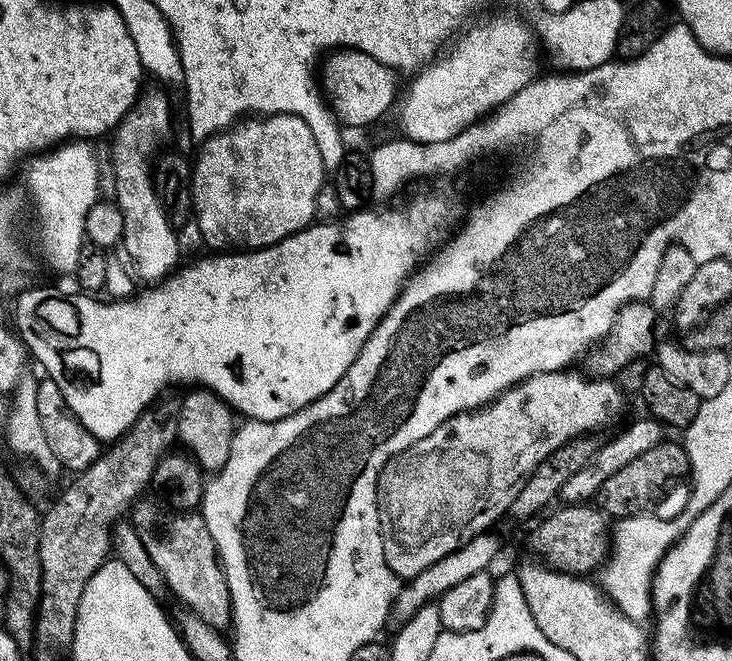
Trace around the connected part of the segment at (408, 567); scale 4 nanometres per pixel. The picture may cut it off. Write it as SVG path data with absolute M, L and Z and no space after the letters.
M572 371L537 372L534 376L528 376L519 384L515 384L513 388L508 388L505 392L500 393L495 400L484 407L473 408L471 412L459 412L457 416L450 417L434 430L430 430L430 434L426 434L426 438L414 442L414 446L402 450L384 463L376 483L376 501L380 504L382 550L386 554L386 562L390 566L390 570L400 577L401 581L412 580L418 574L422 574L422 570L426 570L426 566L434 566L434 562L446 558L446 554L454 554L454 550L458 550L463 544L470 542L470 538L489 531L493 527L491 524L495 522L496 516L502 515L503 512L505 515L511 509L514 498L518 498L518 494L522 490L522 486L526 486L530 474L534 474L534 470L538 470L538 466L547 456L554 454L554 450L558 450L566 441L572 440L575 436L587 436L595 433L595 428L610 423L623 410L624 396L620 393L619 386L615 384L617 382L615 379L593 378L583 371L581 371L582 373Z

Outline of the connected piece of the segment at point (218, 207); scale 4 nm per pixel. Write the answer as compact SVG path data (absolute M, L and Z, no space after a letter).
M261 116L259 118L244 118L224 129L214 136L208 137L199 145L200 153L194 159L192 170L192 199L194 201L195 219L200 219L200 236L209 244L212 250L255 250L266 248L270 244L277 244L285 240L287 236L293 236L301 232L309 224L313 223L316 211L314 210L314 198L318 198L318 190L326 182L326 169L322 162L322 154L318 154L318 142L314 142L314 134L310 134L310 126L302 122L297 116Z

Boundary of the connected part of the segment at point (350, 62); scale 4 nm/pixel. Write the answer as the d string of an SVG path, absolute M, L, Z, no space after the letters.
M336 50L323 61L322 91L328 107L339 123L341 120L352 128L364 128L367 124L382 119L391 110L392 103L394 108L398 100L396 76L393 69L379 64L370 54L355 50Z

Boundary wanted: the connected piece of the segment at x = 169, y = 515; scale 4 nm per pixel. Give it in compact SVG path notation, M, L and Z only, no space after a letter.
M141 499L135 505L130 520L136 525L142 546L146 546L146 554L150 554L150 562L158 566L167 591L172 591L184 603L183 607L202 618L202 622L221 630L227 629L232 622L232 603L207 519L196 510L163 512L148 499Z

